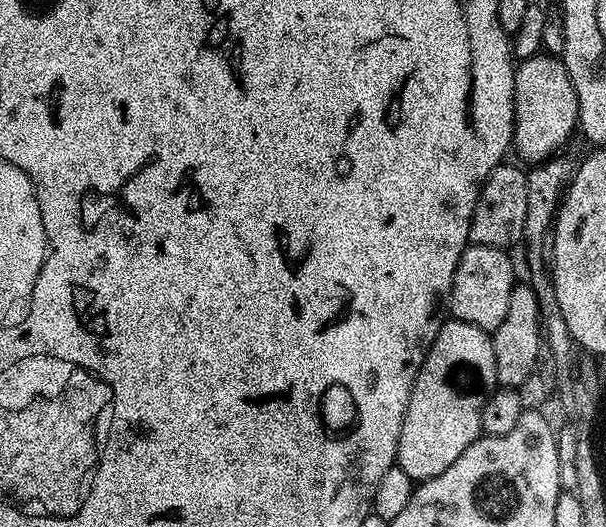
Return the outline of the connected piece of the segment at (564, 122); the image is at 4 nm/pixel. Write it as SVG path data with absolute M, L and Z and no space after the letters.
M539 54L521 61L514 70L514 143L519 161L527 160L533 166L549 160L566 144L566 139L578 128L578 99L576 90L568 78L568 70L557 56Z

